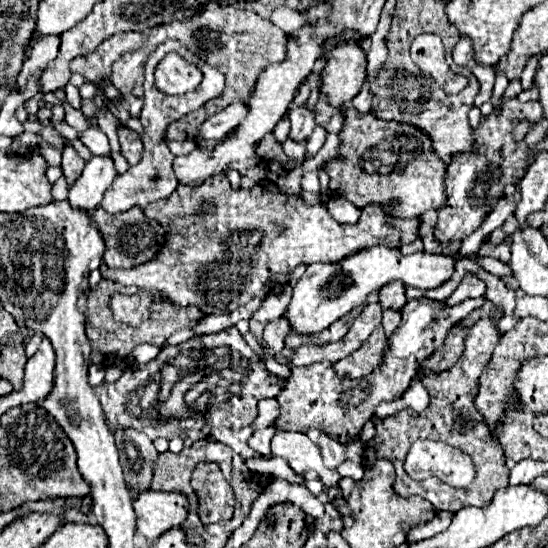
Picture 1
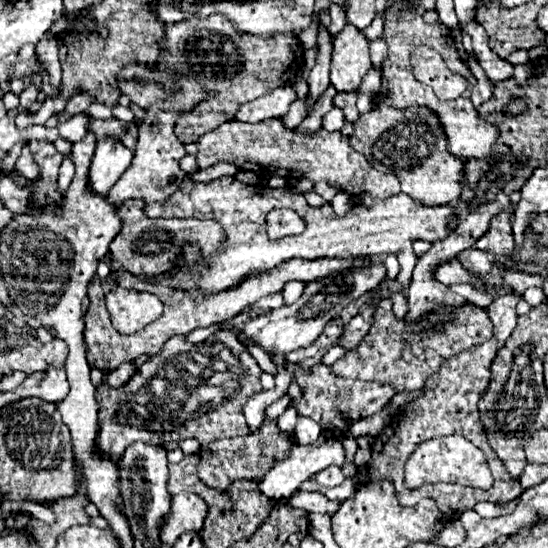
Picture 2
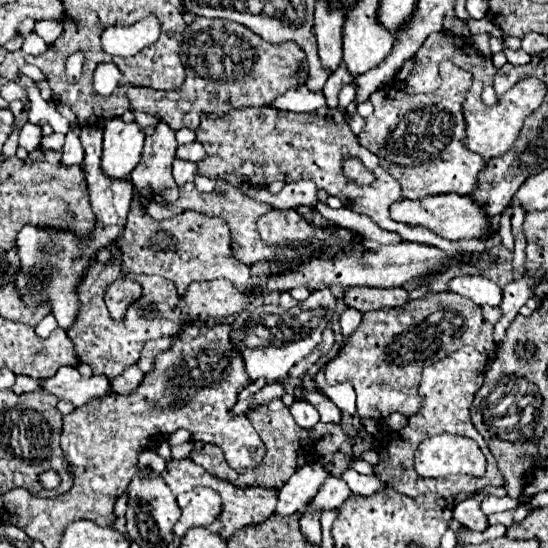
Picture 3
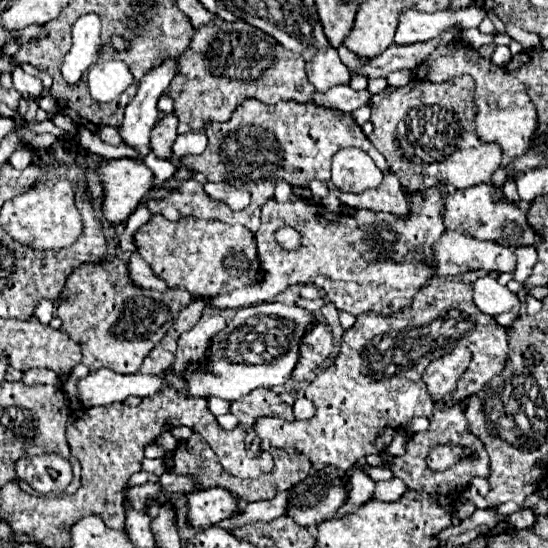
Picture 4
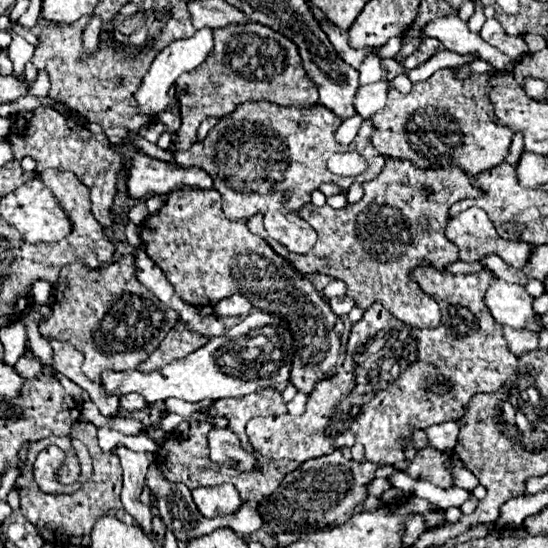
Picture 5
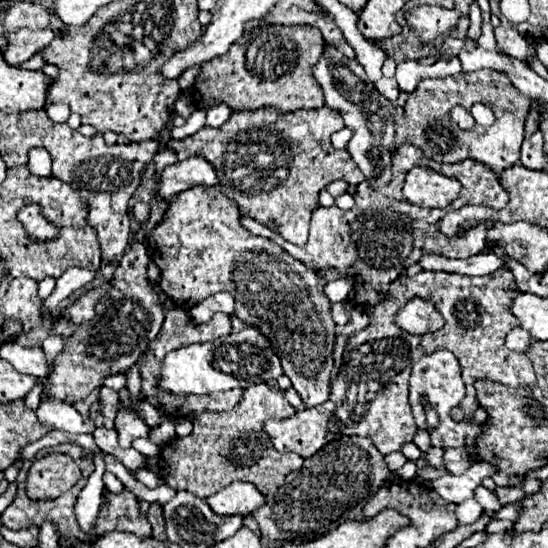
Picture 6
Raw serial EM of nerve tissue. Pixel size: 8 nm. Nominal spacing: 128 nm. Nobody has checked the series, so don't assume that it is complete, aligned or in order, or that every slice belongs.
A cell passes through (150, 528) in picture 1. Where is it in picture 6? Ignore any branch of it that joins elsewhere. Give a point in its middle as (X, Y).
(240, 498)

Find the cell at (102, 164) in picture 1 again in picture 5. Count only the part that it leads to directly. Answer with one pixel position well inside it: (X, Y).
(184, 56)

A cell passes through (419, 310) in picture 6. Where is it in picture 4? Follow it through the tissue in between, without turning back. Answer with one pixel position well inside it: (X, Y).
(371, 262)

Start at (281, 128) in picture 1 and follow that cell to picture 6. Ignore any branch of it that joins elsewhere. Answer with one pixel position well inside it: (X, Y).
(371, 117)

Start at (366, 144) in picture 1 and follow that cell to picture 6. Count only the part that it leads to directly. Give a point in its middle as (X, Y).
(420, 116)

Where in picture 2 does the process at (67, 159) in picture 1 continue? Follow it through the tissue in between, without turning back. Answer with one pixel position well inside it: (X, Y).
(49, 260)

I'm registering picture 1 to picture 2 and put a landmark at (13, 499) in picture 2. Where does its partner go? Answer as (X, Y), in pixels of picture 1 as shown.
(12, 499)

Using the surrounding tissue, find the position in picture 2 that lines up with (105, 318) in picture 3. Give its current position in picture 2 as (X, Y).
(108, 319)

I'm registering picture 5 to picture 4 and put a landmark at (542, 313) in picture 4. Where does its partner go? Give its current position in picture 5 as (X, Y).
(542, 315)

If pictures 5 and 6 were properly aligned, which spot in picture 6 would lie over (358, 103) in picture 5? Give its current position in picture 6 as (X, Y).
(362, 101)

